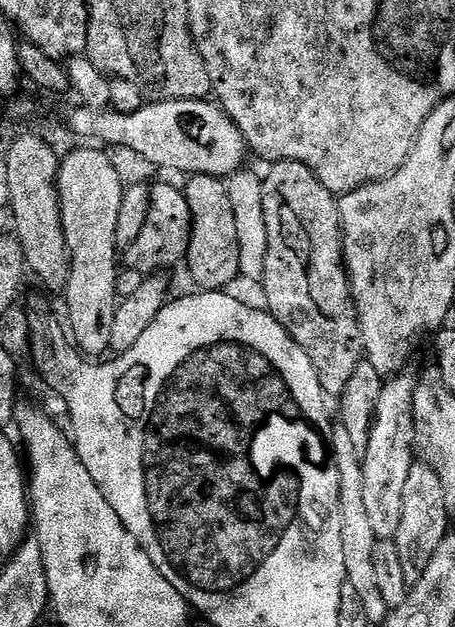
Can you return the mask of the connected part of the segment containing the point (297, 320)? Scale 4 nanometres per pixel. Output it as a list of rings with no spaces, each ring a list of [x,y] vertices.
[[[277,161],[270,173],[265,173],[262,185],[264,186],[264,220],[268,226],[268,258],[264,262],[264,274],[260,281],[260,287],[266,291],[266,304],[270,315],[276,317],[288,330],[288,334],[306,353],[320,378],[320,386],[327,397],[341,398],[344,394],[344,386],[352,379],[352,373],[356,366],[364,363],[364,345],[362,342],[362,323],[358,321],[358,307],[354,304],[354,293],[350,291],[350,275],[346,273],[346,260],[342,256],[342,219],[338,209],[338,200],[333,192],[328,191],[324,182],[316,178],[316,174],[308,166],[300,162]]]

